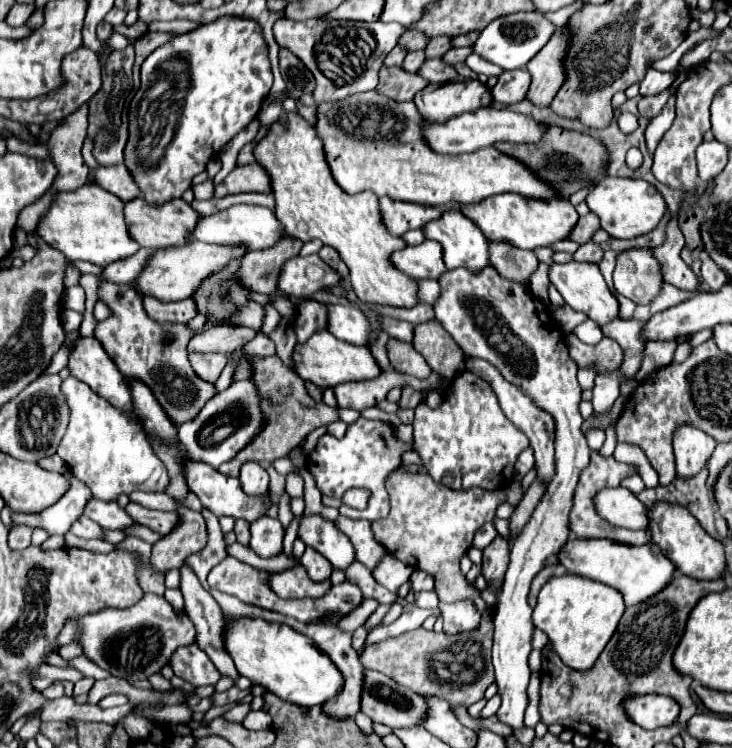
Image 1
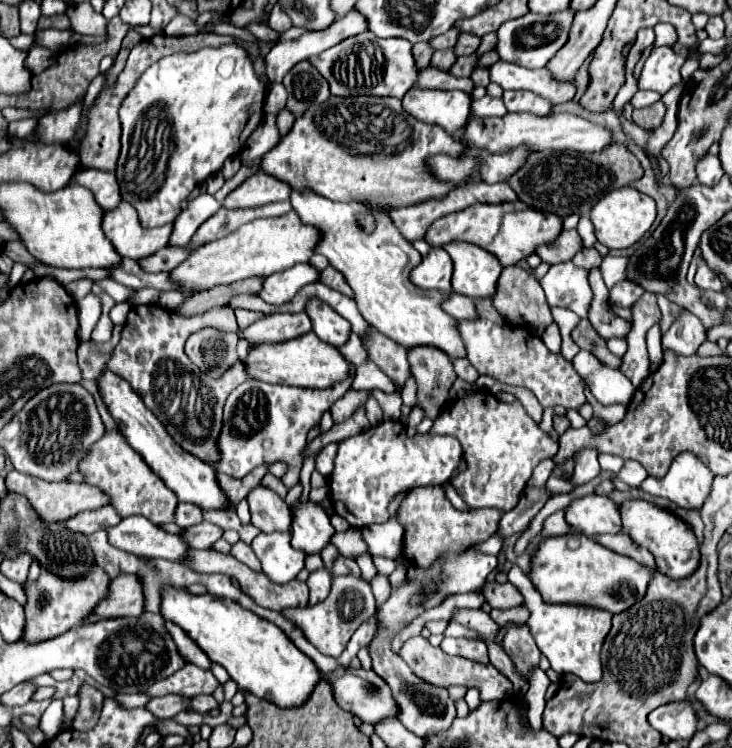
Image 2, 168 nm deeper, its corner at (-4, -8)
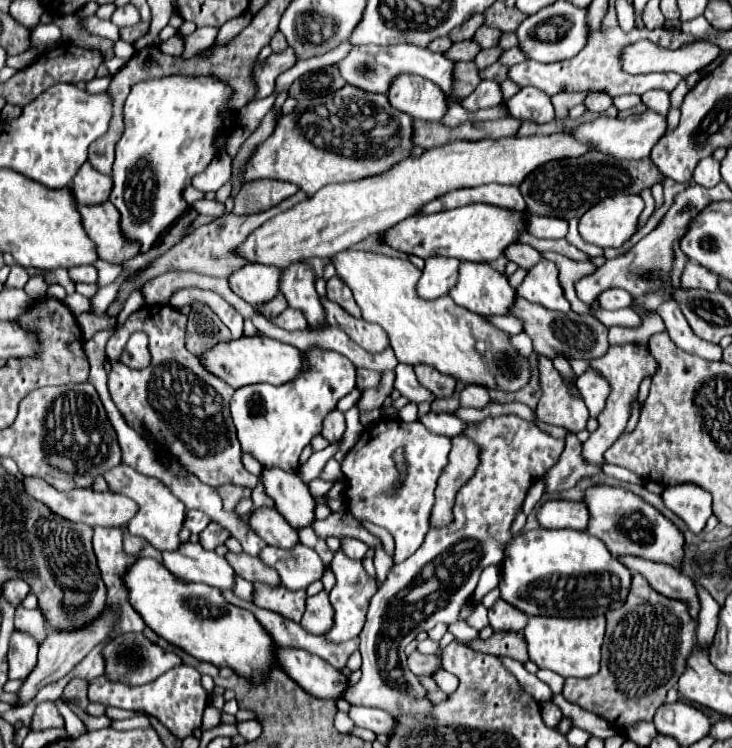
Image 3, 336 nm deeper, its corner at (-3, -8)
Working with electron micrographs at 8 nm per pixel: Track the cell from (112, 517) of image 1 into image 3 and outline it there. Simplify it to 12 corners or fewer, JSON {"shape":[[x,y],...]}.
{"shape":[[201,544],[161,552],[187,582],[231,590],[235,570]]}

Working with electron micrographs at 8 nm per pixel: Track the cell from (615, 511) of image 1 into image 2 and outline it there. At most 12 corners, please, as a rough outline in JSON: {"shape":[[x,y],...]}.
{"shape":[[606,496],[574,498],[568,526],[586,536],[620,534],[618,504]]}

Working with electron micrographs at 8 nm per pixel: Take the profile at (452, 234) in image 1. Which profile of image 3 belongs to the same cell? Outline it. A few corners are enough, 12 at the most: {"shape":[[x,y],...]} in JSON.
{"shape":[[461,262],[449,296],[475,314],[507,314],[515,290],[483,262]]}

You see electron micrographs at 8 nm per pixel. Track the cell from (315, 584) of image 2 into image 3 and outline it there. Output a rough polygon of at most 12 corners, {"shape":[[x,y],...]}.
{"shape":[[325,590],[307,598],[301,626],[323,634],[331,626]]}

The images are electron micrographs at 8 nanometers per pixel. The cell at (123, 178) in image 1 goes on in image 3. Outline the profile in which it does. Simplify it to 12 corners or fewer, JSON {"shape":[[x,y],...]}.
{"shape":[[89,162],[79,168],[71,192],[81,206],[107,202],[111,176]]}

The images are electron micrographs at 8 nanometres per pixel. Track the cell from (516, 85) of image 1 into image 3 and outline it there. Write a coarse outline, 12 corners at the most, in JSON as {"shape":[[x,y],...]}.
{"shape":[[533,86],[505,100],[517,120],[551,122],[553,104]]}

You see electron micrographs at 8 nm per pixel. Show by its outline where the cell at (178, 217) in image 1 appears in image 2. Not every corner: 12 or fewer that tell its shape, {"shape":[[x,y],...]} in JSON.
{"shape":[[134,206],[104,212],[120,256],[140,260],[168,244],[172,224],[146,230]]}

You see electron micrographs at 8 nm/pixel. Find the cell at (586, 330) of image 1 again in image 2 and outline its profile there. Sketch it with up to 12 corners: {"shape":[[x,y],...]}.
{"shape":[[592,352],[572,360],[602,406],[628,406],[634,386]]}

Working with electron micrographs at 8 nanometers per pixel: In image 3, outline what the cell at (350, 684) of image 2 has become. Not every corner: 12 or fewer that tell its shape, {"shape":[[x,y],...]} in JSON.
{"shape":[[279,648],[281,668],[317,698],[339,700],[349,678],[307,650]]}

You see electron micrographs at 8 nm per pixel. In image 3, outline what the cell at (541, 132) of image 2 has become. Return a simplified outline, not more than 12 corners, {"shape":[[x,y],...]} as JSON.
{"shape":[[653,110],[599,116],[571,130],[613,158],[643,160],[667,130]]}

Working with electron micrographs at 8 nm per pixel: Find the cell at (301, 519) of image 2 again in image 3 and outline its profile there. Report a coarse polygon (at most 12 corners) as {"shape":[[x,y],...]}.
{"shape":[[263,470],[267,496],[291,528],[315,522],[315,498],[297,474]]}

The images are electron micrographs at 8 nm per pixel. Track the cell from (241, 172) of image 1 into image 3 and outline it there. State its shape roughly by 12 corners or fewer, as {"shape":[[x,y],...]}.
{"shape":[[279,180],[245,182],[235,196],[235,214],[277,206],[299,188]]}

